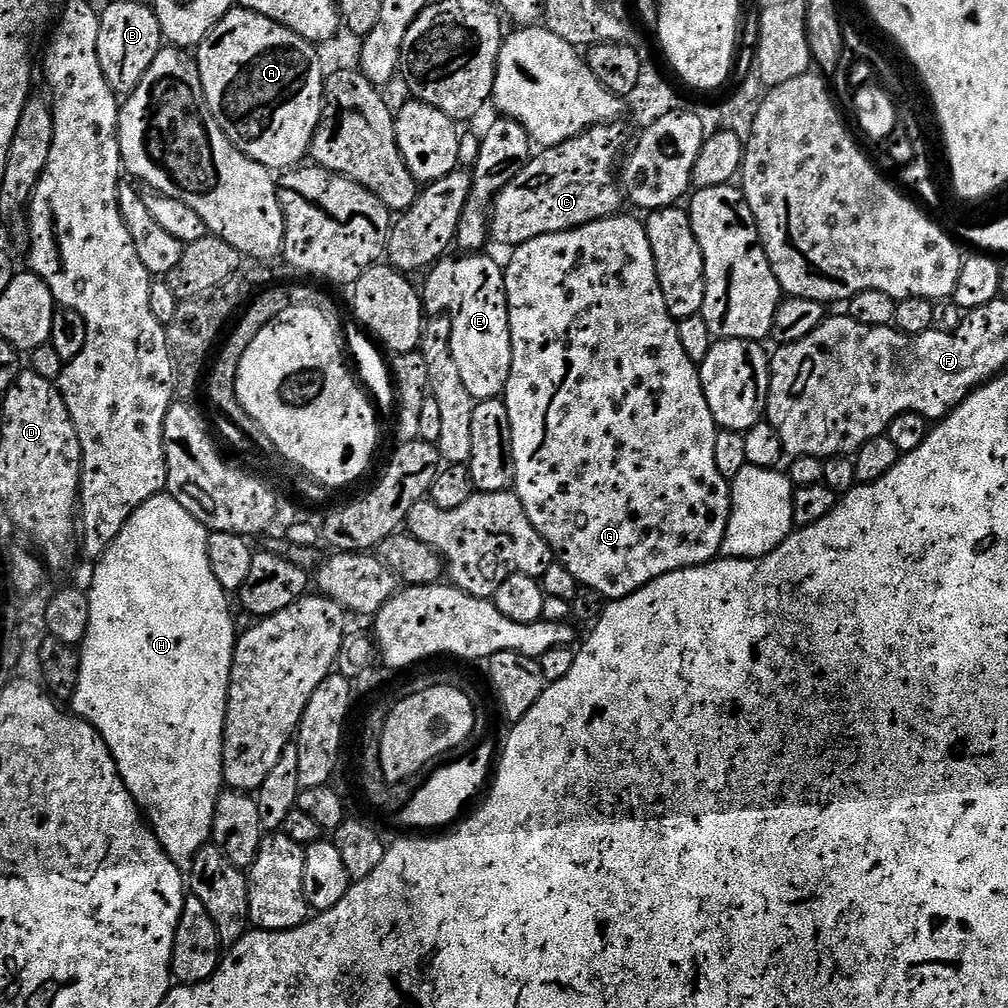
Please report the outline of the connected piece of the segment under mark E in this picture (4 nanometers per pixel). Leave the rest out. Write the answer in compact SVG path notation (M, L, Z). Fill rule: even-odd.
M485 254L455 255L441 258L432 265L424 288L422 284L422 299L429 313L450 317L450 350L458 365L458 374L473 400L495 400L503 397L512 369L504 268L501 261L499 264Z

